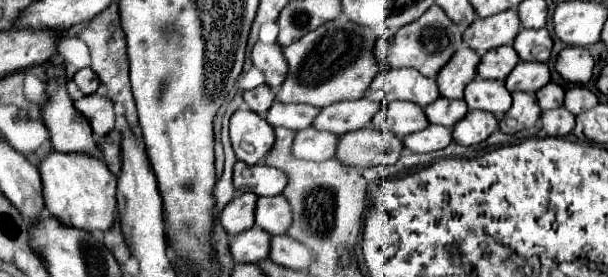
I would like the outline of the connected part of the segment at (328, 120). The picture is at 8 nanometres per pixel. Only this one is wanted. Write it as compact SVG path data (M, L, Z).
M365 98L351 100L351 102L337 102L337 104L323 108L311 126L315 130L323 130L323 132L341 136L341 134L361 130L367 124L371 124L379 106L381 104L365 100Z

